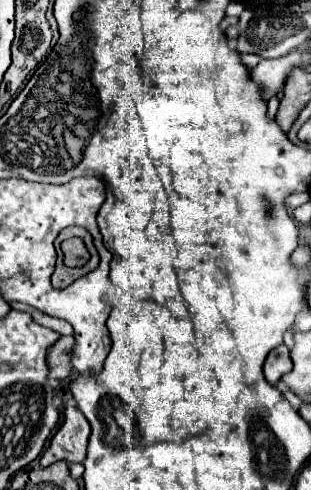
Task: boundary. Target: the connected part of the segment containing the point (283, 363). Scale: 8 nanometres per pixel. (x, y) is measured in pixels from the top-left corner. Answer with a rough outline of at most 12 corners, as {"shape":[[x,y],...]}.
{"shape":[[272,349],[264,361],[264,377],[276,385],[286,375],[290,351]]}

